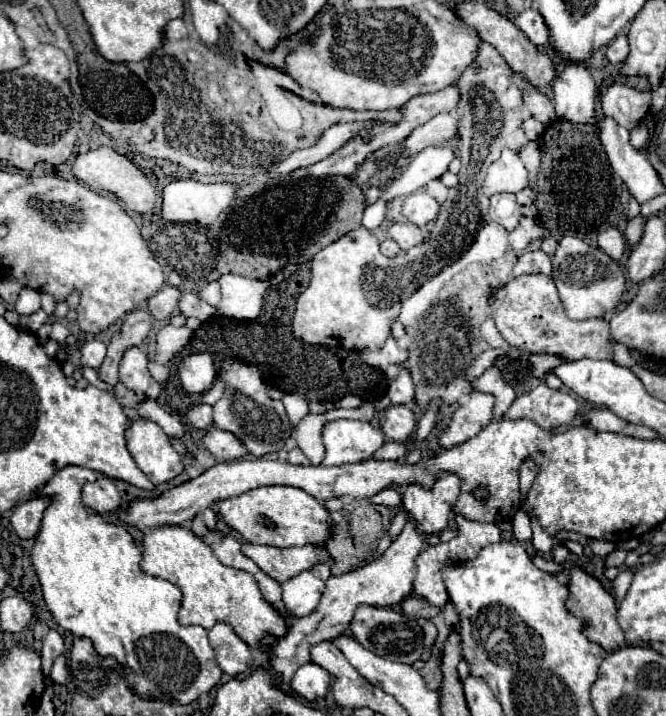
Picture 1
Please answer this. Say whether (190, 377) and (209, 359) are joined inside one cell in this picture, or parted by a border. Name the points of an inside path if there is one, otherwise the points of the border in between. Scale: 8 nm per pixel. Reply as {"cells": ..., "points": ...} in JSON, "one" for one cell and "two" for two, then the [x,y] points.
{"cells":"one","points":[[202,372]]}

